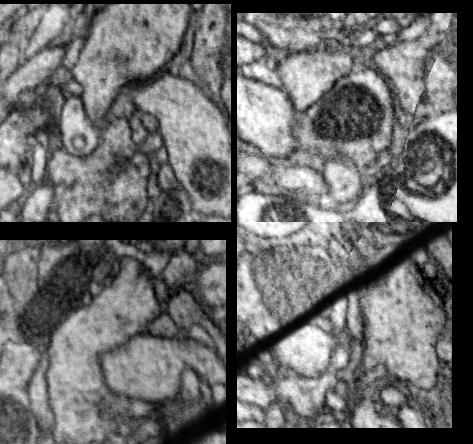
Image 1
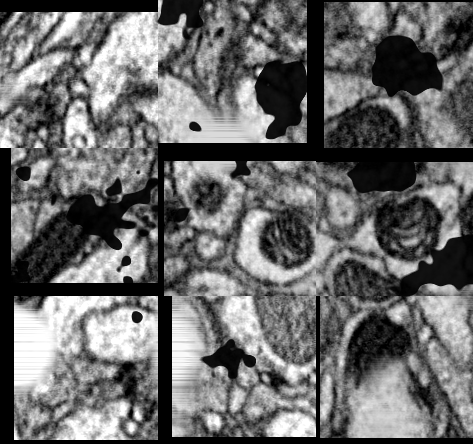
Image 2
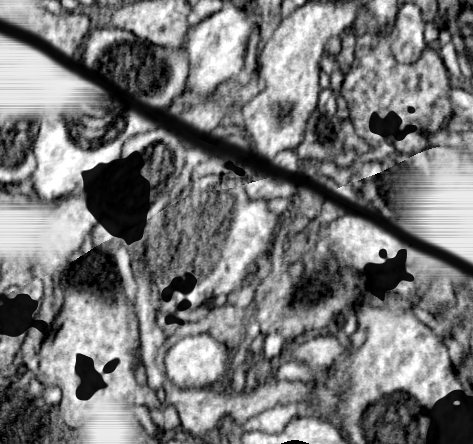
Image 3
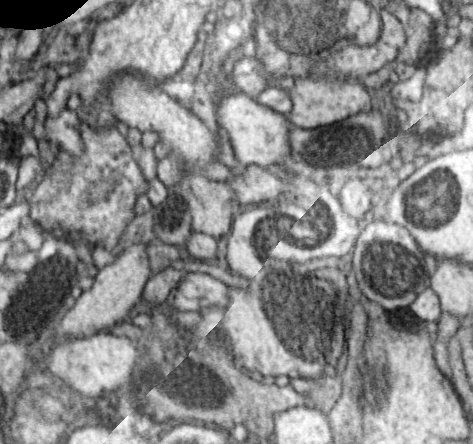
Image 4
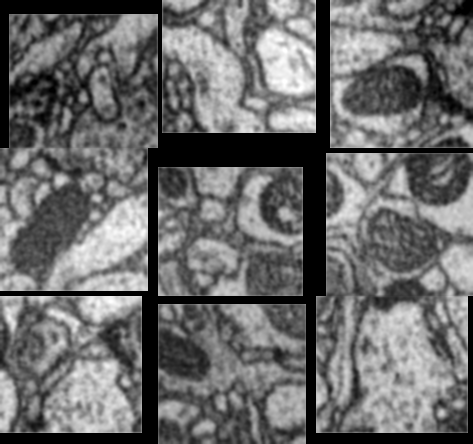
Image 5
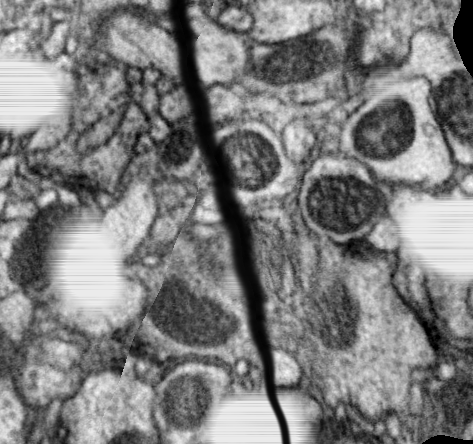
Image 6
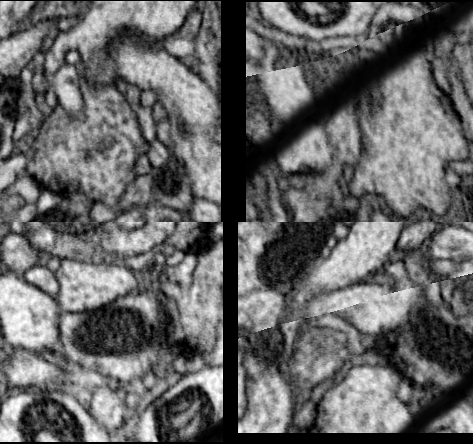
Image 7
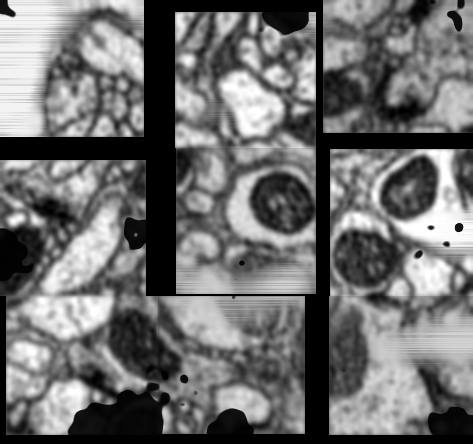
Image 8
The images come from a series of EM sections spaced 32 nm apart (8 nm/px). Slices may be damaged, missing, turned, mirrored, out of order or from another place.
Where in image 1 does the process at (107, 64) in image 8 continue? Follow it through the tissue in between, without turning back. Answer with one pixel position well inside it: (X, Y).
(197, 139)

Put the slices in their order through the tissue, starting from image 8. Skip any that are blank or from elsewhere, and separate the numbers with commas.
8, 6, 4, 7, 5, 3, 2, 1

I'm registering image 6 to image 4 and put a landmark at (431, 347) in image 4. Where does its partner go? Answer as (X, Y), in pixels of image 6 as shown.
(392, 278)

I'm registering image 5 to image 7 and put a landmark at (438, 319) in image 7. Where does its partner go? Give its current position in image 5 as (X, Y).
(169, 331)

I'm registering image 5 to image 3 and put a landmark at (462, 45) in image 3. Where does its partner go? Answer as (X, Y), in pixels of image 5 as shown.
(53, 110)

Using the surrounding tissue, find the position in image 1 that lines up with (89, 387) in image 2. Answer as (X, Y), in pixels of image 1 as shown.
(116, 426)

